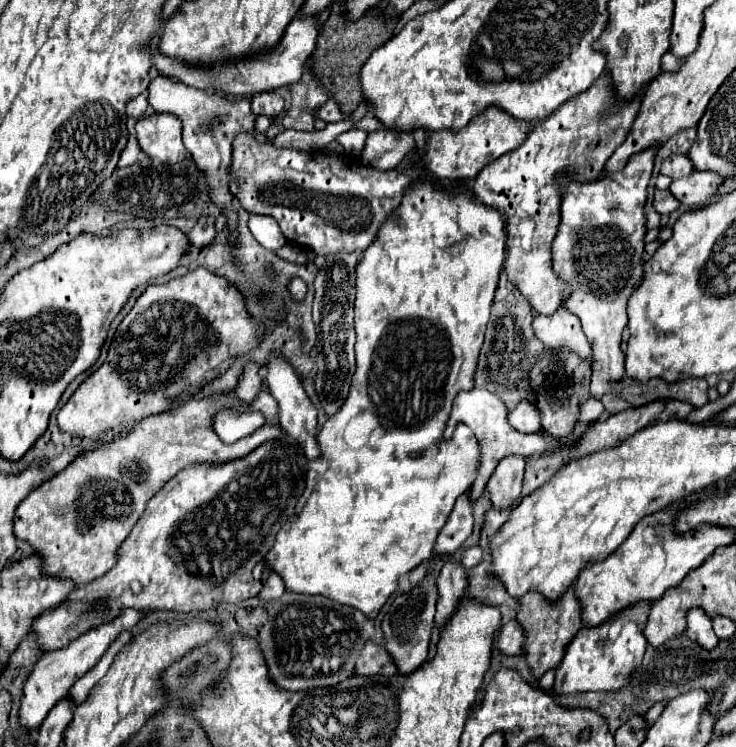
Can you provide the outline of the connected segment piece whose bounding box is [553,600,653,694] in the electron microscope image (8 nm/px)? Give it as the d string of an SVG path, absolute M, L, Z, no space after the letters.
M641 600L621 612L615 612L607 622L599 626L583 626L577 632L577 638L565 646L565 658L561 658L561 664L557 666L555 674L555 692L559 694L575 694L583 690L593 690L593 692L609 692L609 690L619 690L623 684L627 684L629 674L641 664L647 638L643 634L647 616L651 610L649 600Z

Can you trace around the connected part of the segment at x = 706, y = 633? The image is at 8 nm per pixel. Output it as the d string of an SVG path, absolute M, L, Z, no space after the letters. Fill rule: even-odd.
M689 608L687 610L687 630L685 630L685 634L707 650L715 648L715 644L719 642L719 638L715 636L715 632L711 628L711 618L701 608Z

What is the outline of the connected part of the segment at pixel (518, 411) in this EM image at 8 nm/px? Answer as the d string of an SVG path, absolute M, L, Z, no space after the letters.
M523 400L515 410L509 412L509 422L519 432L537 432L541 428L541 412L535 402Z

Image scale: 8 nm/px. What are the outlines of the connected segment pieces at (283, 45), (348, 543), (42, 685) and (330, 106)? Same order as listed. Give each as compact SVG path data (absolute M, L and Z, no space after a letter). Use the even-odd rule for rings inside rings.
M295 16L291 20L291 24L287 26L285 36L281 38L279 46L273 52L261 54L261 56L255 56L255 58L249 58L249 60L217 66L217 68L211 68L211 70L193 68L193 66L187 66L185 62L161 56L155 46L153 46L153 52L151 52L151 60L161 74L175 76L187 86L195 86L195 88L201 88L201 90L207 90L207 92L223 92L227 96L253 98L255 94L261 94L261 92L271 92L271 90L277 90L281 86L291 86L291 84L297 82L297 78L301 78L303 68L311 60L313 50L317 46L319 28L321 28L319 18L297 18Z
M419 182L413 184L407 194L403 196L401 208L395 210L395 214L381 226L379 236L375 238L373 246L365 250L363 260L357 264L357 292L355 292L355 332L357 332L357 342L355 342L355 354L357 354L357 370L351 380L349 396L343 402L341 410L331 416L323 428L317 434L319 446L323 450L323 456L319 460L309 462L309 472L307 472L307 502L303 510L289 520L275 536L273 550L269 550L266 559L260 562L253 569L253 578L259 580L265 565L271 566L273 572L281 574L287 590L297 592L297 594L323 594L339 604L353 606L367 614L369 618L375 618L381 610L381 606L387 602L387 598L395 592L399 576L405 572L411 572L417 564L425 562L435 546L435 540L445 526L455 500L469 490L473 484L473 478L477 476L477 458L481 456L479 452L479 442L473 438L473 432L467 426L457 426L453 436L449 440L443 438L445 424L451 412L453 398L461 390L473 390L475 382L475 370L477 370L477 358L479 350L483 344L485 336L485 326L489 320L489 308L493 302L493 294L499 282L499 272L503 268L505 260L505 222L499 214L497 208L485 206L475 202L475 198L465 192L465 190L439 190L431 182Z
M125 608L117 618L113 618L111 622L107 624L101 624L97 628L91 628L87 630L85 634L81 634L79 638L75 638L73 642L69 642L65 648L59 648L59 650L51 650L49 654L45 654L45 658L41 658L37 662L37 666L33 668L33 672L29 674L29 680L25 682L25 688L23 688L23 698L21 698L21 710L19 710L19 716L21 716L21 724L27 728L27 730L33 730L37 728L47 712L61 700L61 698L67 698L71 686L87 674L87 670L91 670L99 660L101 656L105 654L105 650L111 646L111 642L123 632L123 630L131 630L137 622L141 622L145 618L145 612L139 612L139 610L133 610L133 608Z
M327 100L327 104L323 104L323 106L319 108L317 118L325 120L325 122L339 122L339 120L347 120L347 118L351 118L351 114L345 114L345 112L337 106L337 102Z

